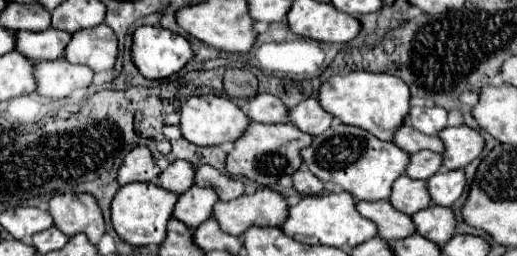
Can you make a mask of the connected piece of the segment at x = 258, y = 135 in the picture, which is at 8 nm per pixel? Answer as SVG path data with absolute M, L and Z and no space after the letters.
M250 123L246 133L234 143L234 149L226 157L226 167L232 175L244 175L262 187L276 185L282 175L292 175L302 165L302 147L310 145L312 137L302 133L290 123L282 125L256 125Z

